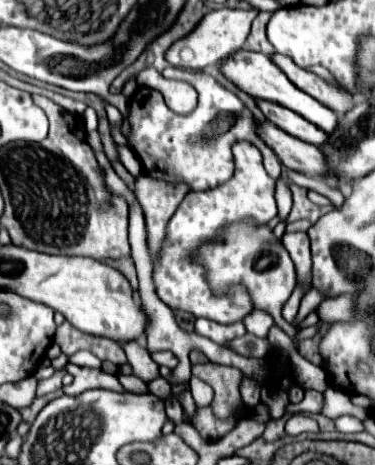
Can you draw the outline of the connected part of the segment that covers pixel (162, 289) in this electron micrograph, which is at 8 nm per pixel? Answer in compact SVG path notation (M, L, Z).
M239 141L233 145L233 155L235 155L233 179L207 191L187 193L181 205L177 207L175 215L167 223L161 251L155 257L151 257L153 283L159 299L165 305L169 305L173 311L187 311L193 317L205 317L225 325L245 319L245 315L253 311L253 301L249 301L249 295L241 285L233 285L227 295L213 295L209 281L205 281L203 265L197 261L197 253L201 245L209 241L219 241L223 237L221 229L241 219L253 219L255 225L263 225L277 215L275 179L271 179L263 169L261 151L247 141Z

